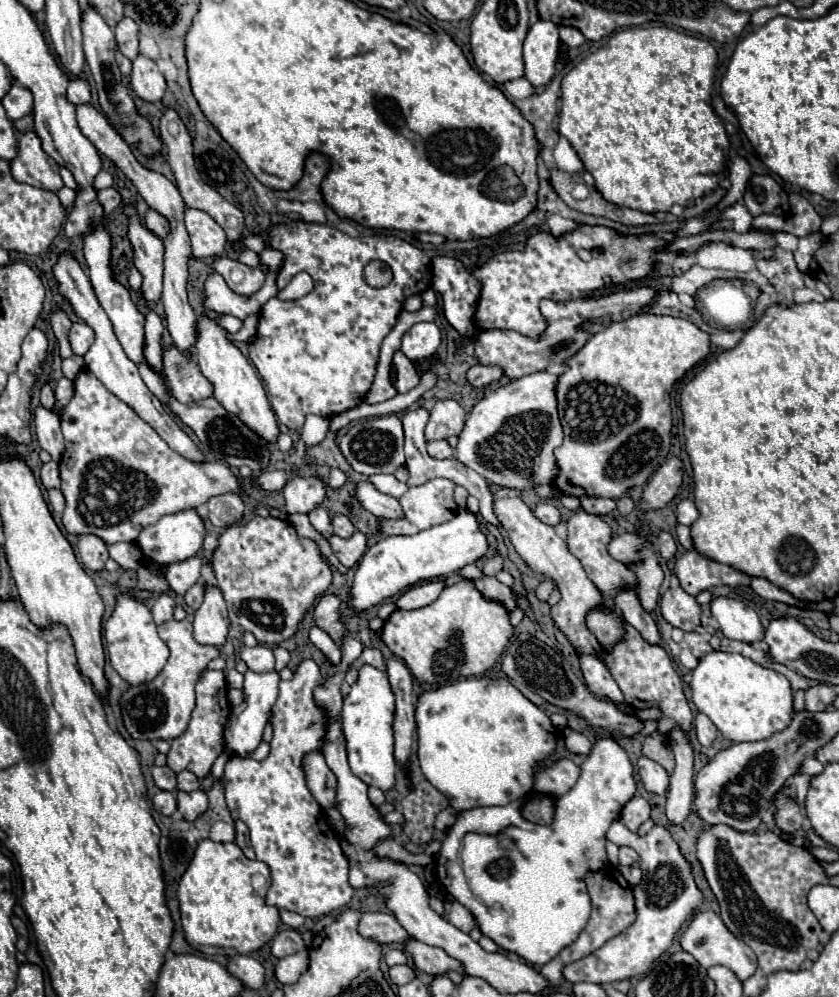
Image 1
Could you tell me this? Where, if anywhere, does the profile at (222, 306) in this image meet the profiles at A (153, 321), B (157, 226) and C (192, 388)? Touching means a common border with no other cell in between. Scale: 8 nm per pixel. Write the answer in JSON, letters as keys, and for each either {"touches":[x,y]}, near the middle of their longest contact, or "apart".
{"A":"apart","B":"apart","C":"apart"}

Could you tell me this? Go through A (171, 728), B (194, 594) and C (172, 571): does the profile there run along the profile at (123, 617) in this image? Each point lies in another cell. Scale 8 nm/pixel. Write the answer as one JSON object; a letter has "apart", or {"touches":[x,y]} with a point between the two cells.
{"A":{"touches":[164,664]},"B":"apart","C":"apart"}

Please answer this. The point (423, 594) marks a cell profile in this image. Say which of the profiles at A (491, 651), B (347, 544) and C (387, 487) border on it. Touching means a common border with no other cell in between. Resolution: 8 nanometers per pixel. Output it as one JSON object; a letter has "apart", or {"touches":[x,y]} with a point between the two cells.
{"A":{"touches":[425,605]},"B":"apart","C":"apart"}

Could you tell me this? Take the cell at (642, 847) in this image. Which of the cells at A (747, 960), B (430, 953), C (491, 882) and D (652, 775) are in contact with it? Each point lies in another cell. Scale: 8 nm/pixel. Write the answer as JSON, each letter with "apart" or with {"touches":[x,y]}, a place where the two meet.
{"A":{"touches":[686,923]},"B":"apart","C":{"touches":[609,827]},"D":"apart"}

